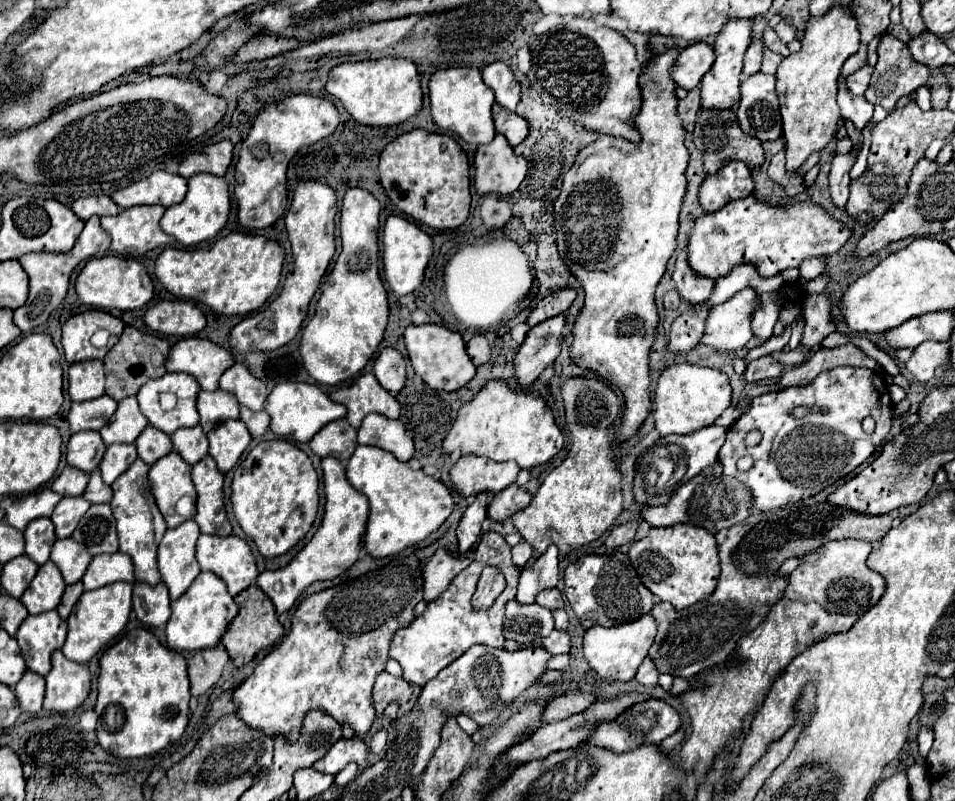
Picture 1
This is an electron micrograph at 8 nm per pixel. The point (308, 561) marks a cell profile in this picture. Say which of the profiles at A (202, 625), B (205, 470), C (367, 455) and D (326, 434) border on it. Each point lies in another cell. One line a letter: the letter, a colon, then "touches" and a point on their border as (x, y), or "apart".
A: apart
B: apart
C: touches (366, 498)
D: touches (335, 457)

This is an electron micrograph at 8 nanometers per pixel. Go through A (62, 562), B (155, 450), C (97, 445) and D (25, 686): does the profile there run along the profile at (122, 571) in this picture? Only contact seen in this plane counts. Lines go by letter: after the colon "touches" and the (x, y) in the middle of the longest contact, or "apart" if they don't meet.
A: touches (87, 568)
B: apart
C: apart
D: apart

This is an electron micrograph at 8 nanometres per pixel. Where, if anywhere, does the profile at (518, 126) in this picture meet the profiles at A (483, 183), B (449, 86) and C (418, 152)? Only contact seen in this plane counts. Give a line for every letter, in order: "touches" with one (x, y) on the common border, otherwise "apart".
A: touches (506, 139)
B: touches (493, 118)
C: apart

